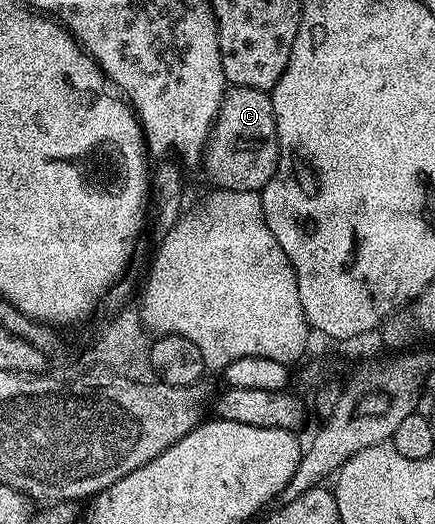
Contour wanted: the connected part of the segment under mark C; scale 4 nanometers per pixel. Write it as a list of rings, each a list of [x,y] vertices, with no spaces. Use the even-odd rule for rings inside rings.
[[[231,86],[222,99],[210,139],[206,142],[206,175],[223,191],[257,191],[268,185],[278,168],[276,117],[269,94]]]

